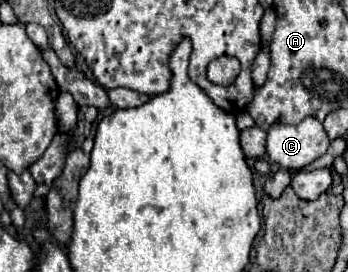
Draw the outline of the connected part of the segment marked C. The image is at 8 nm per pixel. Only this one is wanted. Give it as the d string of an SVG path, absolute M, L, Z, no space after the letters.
M313 116L306 117L296 126L274 124L268 130L268 156L270 162L284 170L300 170L302 166L320 158L330 146L322 122Z

